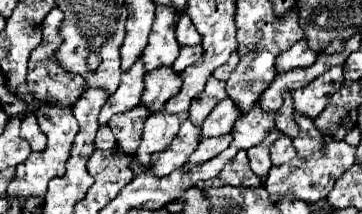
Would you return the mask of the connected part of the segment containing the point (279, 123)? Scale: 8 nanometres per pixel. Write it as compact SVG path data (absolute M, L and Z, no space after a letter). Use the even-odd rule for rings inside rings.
M284 94L284 104L282 108L276 112L276 128L284 134L288 134L290 138L298 136L298 124L294 120L294 100L290 94Z

